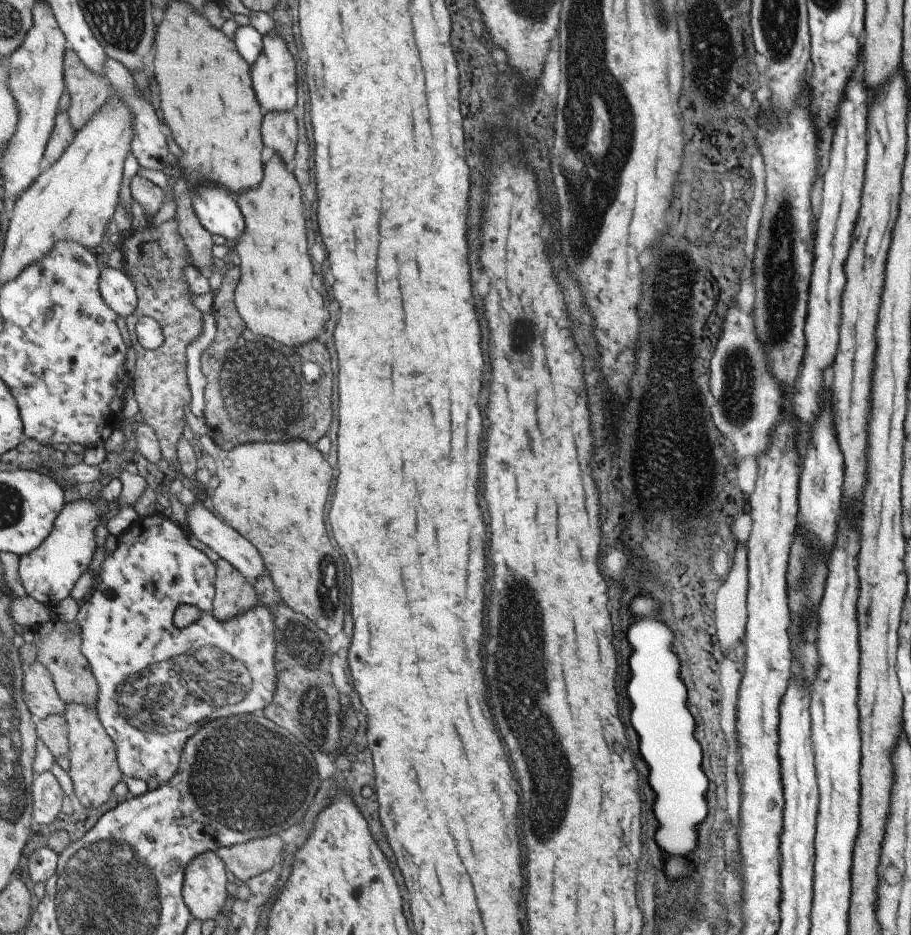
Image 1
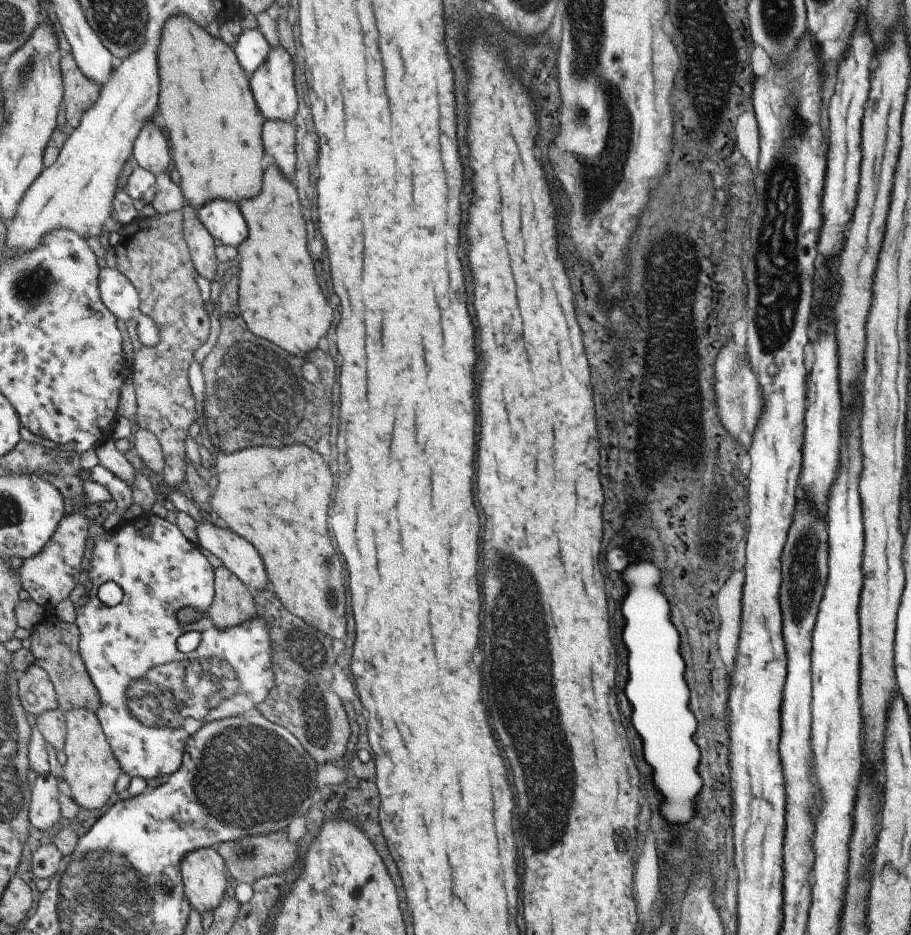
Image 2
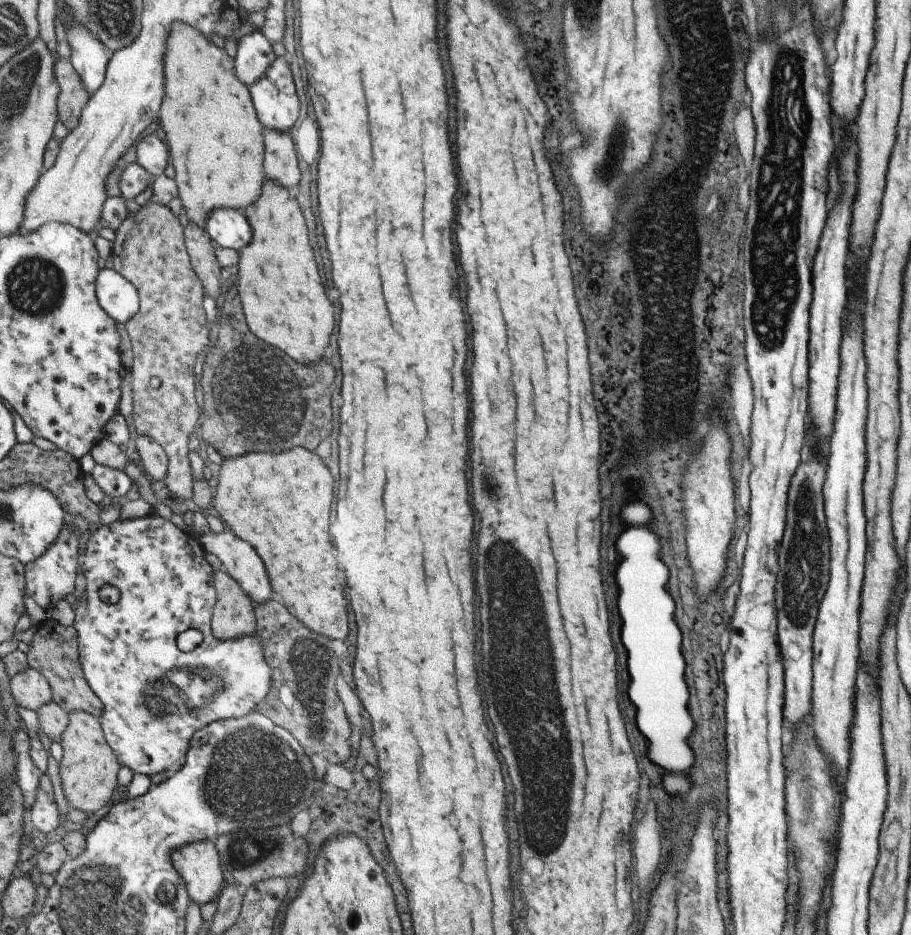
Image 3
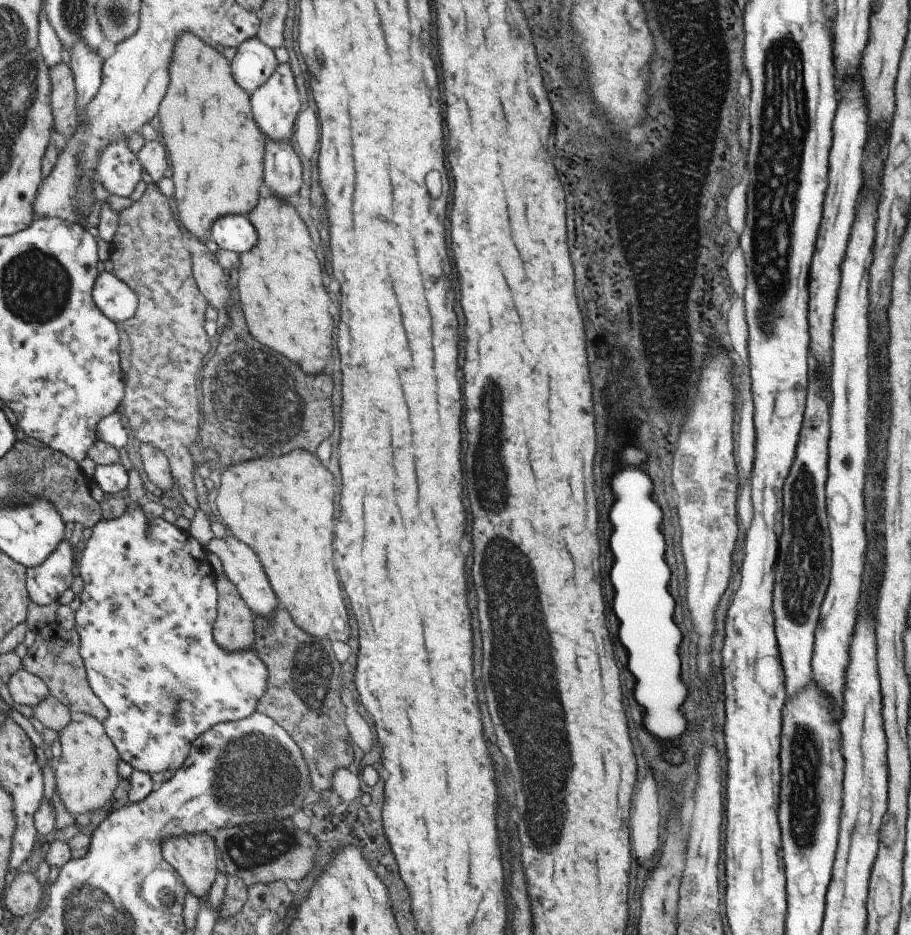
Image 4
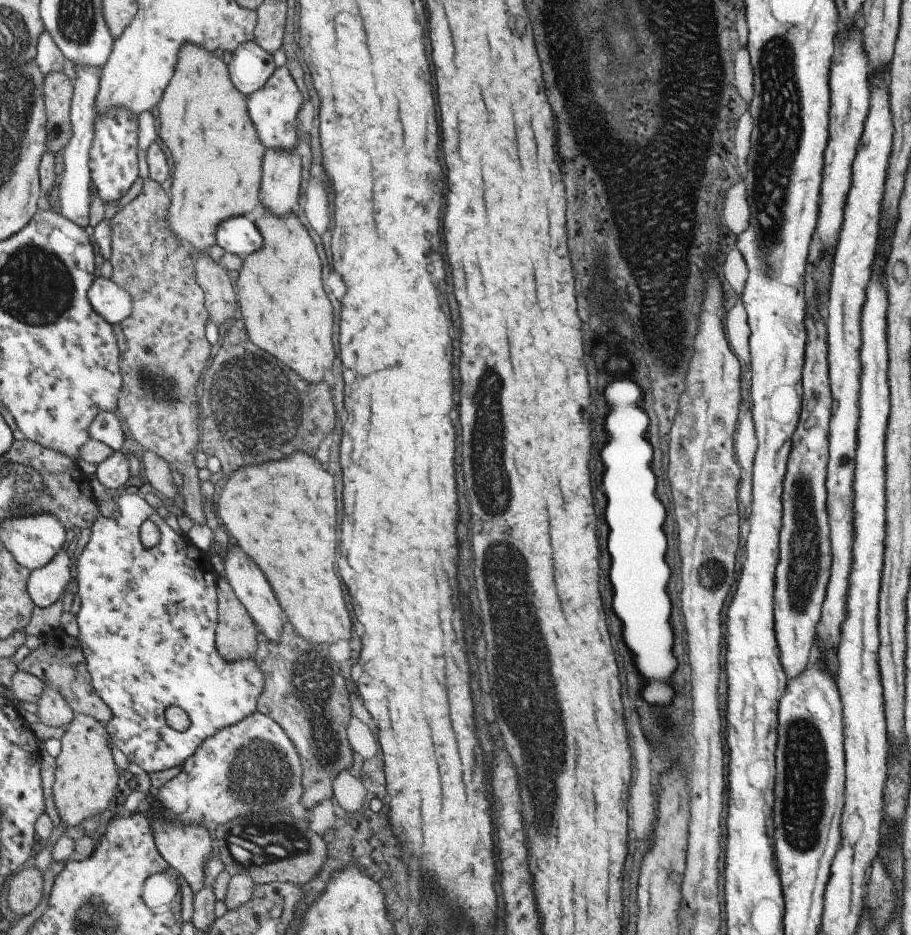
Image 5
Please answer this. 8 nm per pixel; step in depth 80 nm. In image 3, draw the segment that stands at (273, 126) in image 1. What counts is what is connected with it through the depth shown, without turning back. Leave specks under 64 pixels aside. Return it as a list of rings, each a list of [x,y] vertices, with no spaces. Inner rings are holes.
[[[265,128],[265,174],[269,180],[291,190],[299,180],[299,168],[295,157],[294,144],[287,131]]]

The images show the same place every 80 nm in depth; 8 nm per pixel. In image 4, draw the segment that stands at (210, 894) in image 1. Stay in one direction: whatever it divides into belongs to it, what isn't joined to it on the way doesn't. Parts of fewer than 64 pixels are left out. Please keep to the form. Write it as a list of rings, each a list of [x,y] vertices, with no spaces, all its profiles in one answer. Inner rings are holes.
[[[214,834],[183,835],[166,840],[164,857],[183,877],[188,890],[200,899],[211,892],[222,870]]]

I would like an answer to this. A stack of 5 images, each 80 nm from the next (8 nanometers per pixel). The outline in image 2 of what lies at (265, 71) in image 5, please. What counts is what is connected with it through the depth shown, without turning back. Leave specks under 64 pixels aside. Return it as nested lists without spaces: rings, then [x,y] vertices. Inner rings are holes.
[[[257,29],[242,30],[234,47],[238,62],[249,74],[265,60],[269,49]]]

